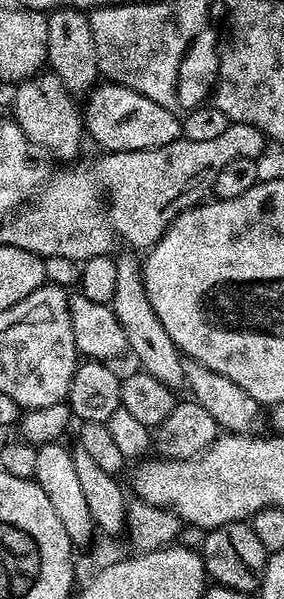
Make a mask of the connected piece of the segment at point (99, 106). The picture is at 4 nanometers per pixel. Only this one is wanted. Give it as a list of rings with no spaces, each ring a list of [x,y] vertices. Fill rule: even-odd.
[[[101,81],[87,95],[88,107],[82,110],[82,121],[87,137],[93,138],[104,152],[134,152],[157,150],[182,136],[182,122],[177,111],[162,108],[154,100],[142,96],[129,86]],[[177,117],[177,118],[176,118]]]

